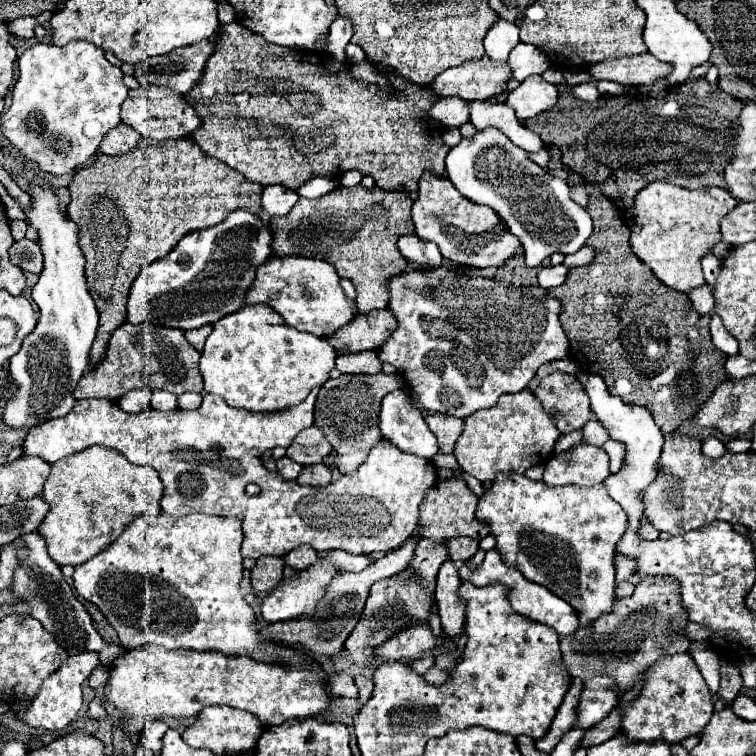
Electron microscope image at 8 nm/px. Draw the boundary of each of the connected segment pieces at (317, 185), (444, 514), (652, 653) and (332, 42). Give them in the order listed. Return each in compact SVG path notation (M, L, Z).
M315 176L311 180L307 180L305 184L301 184L297 188L297 194L303 198L321 198L325 194L329 194L331 190L335 190L339 186L337 178L323 178L323 176Z
M461 478L439 480L435 486L425 490L425 500L419 506L419 524L415 528L415 534L421 538L431 538L431 540L449 540L459 536L481 540L489 536L489 524L485 520L475 518L477 502L479 498L473 494L473 490L467 486L465 480Z
M669 576L645 578L637 584L635 594L631 598L621 598L615 602L611 614L595 620L595 624L587 626L587 628L579 628L575 634L571 634L567 638L561 636L563 662L565 662L571 676L587 680L595 674L607 674L617 680L617 690L625 692L633 686L637 674L641 670L647 670L649 666L653 666L661 656L689 652L691 640L685 634L687 624L689 624L689 618L687 618L687 612L683 608L681 596L679 596L679 582L675 582L675 578L669 578Z
M337 18L331 26L331 32L329 32L329 38L327 38L327 52L337 60L337 62L347 62L347 54L345 54L345 48L349 44L353 36L353 28L351 28L351 22L347 18Z

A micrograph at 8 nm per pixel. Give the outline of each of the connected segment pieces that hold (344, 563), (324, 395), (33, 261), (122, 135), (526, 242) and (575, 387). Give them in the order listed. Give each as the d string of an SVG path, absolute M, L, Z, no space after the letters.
M327 550L325 554L333 562L333 566L339 568L341 572L361 572L371 564L369 556L355 556L343 550Z
M341 374L337 380L327 380L317 396L315 402L315 426L319 426L325 434L325 438L329 440L329 444L333 446L333 452L337 454L329 454L325 458L325 464L339 474L349 474L355 472L367 458L369 450L373 446L377 446L383 436L379 430L379 408L381 408L381 400L385 398L385 394L389 394L393 390L393 386L397 386L399 376L391 376L391 374Z
M29 238L17 240L9 248L9 260L15 266L19 266L21 270L27 270L27 272L33 272L33 274L39 274L39 270L43 268L43 256L41 256L39 244L29 240Z
M119 124L119 126L115 126L115 128L103 138L99 152L107 154L107 156L125 154L125 152L129 152L131 148L137 146L139 138L141 138L141 134L139 134L135 128L125 126L125 124Z
M493 126L477 132L473 138L463 138L459 146L449 150L445 162L447 176L455 188L465 198L491 206L505 220L511 234L521 240L527 266L539 266L553 252L577 252L593 232L591 216L571 200L567 182L531 162L525 150L517 148Z
M553 372L545 376L535 388L535 396L553 416L561 434L583 428L591 418L587 392L573 374Z

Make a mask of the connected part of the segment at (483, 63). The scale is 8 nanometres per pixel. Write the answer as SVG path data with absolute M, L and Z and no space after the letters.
M481 58L479 62L465 62L463 66L449 68L443 74L439 74L431 84L427 84L437 96L459 96L467 102L479 98L479 100L491 100L505 92L507 82L511 80L511 68L507 62L493 62L489 58Z

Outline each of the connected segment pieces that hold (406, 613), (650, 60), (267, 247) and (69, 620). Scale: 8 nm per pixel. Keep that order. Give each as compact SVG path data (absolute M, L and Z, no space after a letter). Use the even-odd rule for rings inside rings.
M419 540L415 554L409 562L409 566L413 568L411 578L403 578L403 572L399 572L399 574L393 574L391 578L383 578L371 586L363 616L345 642L345 650L349 652L349 656L355 664L359 664L359 666L375 664L377 656L375 656L375 650L371 650L371 648L381 646L385 640L399 634L399 630L405 630L413 624L429 624L429 616L435 606L435 578L437 578L439 566L445 560L447 560L447 550L445 550L443 542Z
M649 52L639 56L607 58L587 68L593 80L611 80L623 86L641 86L657 82L659 78L663 78L663 74L667 74L667 70L671 70L671 66L659 62Z
M235 210L223 222L183 236L165 258L147 264L131 284L127 302L127 322L153 322L159 326L191 330L201 328L205 324L215 324L223 316L237 312L245 304L245 294L255 280L255 266L261 266L273 254L271 242L273 232L269 230L269 222L245 210Z
M31 532L31 534L21 536L17 542L23 542L25 548L17 550L19 568L15 570L11 592L29 604L31 608L29 616L37 618L47 628L47 632L51 632L57 638L57 642L61 642L61 646L69 654L81 654L81 652L91 652L91 650L99 652L105 646L105 642L99 636L99 632L93 628L91 616L87 614L83 604L73 596L69 584L65 582L61 574L61 568L49 558L43 538Z

